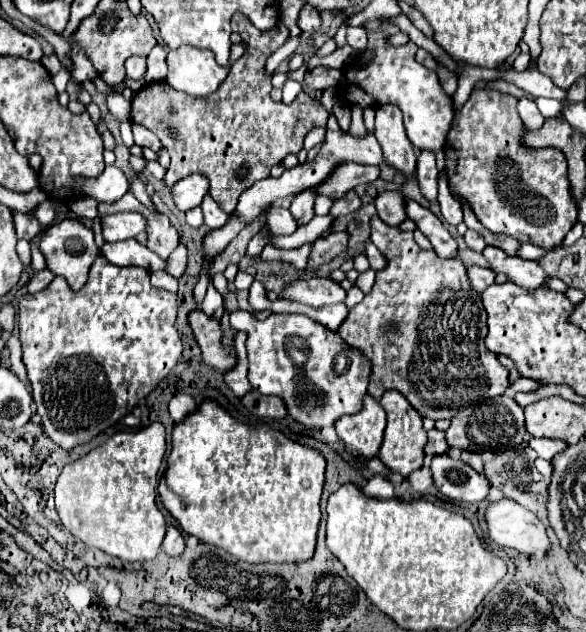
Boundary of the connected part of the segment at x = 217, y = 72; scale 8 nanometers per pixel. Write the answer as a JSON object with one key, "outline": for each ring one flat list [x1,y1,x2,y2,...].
{"outline":[[182,46,168,52,168,76,170,88,186,92,190,96,208,96,224,82,230,68,216,64,214,54,192,46]]}

